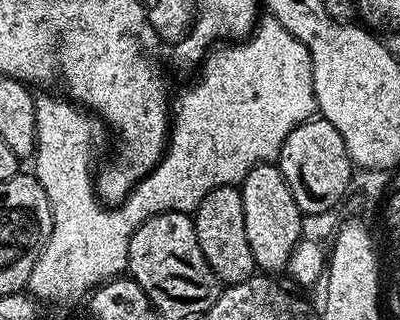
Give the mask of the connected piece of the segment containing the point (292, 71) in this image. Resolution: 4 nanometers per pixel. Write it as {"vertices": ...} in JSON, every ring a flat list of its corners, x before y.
{"vertices":[[270,16,264,17,262,21,256,25,253,33,242,39,232,41,230,44,219,44,208,53,207,57,201,63,201,71,203,75,192,84,188,90,183,90,179,94,179,99,173,102,173,117,171,120,171,129,169,131,169,141,166,150,163,152,163,158,159,161,154,169,139,179,137,185,127,194,126,200,114,206,106,206,101,203,98,194,95,193,94,173,91,170,91,156,93,154,92,142,99,138,99,133,105,130,104,123,96,120,88,111,80,108,78,105,72,104,66,97,58,96,54,98,51,94,39,94,35,99,35,115,37,116,37,136,35,137,35,153,33,155,33,173,41,188,44,188,45,194,49,198,51,215,53,216,53,232,46,242,45,248,41,252,41,256,34,264,32,272,29,274,26,289,36,301,46,302,69,302,84,298,104,282,111,281,112,278,122,275,127,270,129,240,132,239,133,232,141,226,141,224,157,214,163,214,165,211,175,210,182,214,194,215,195,209,201,204,201,200,205,200,205,196,209,196,209,192,218,186,239,186,245,176,249,176,249,172,254,166,271,164,278,159,281,152,281,144,285,144,285,136,289,136,289,132,293,132,293,128,297,128,303,122,310,122,316,117,317,107,315,104,315,93,313,92,313,84,311,83,311,57,305,48,305,44,301,44,301,40,297,40,293,36,289,36,289,32,285,32,285,28,281,28,281,24,277,24,277,20]]}

